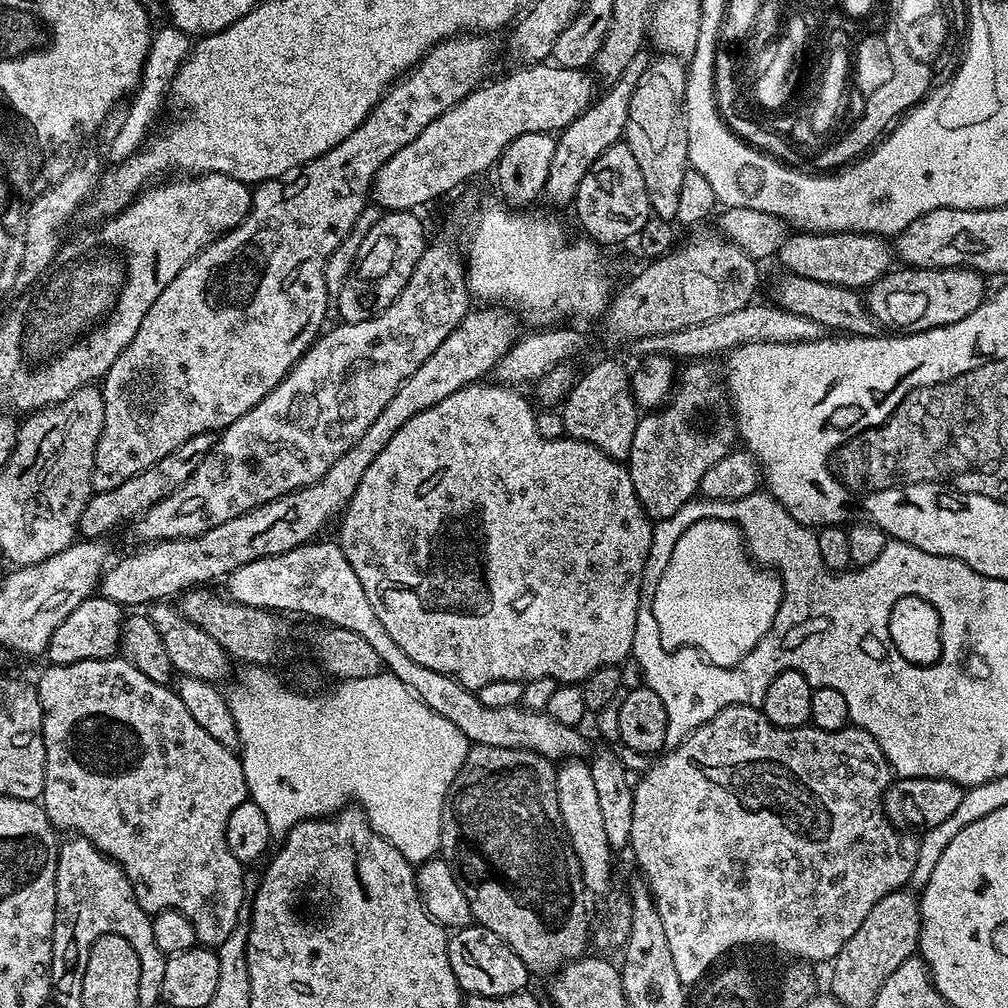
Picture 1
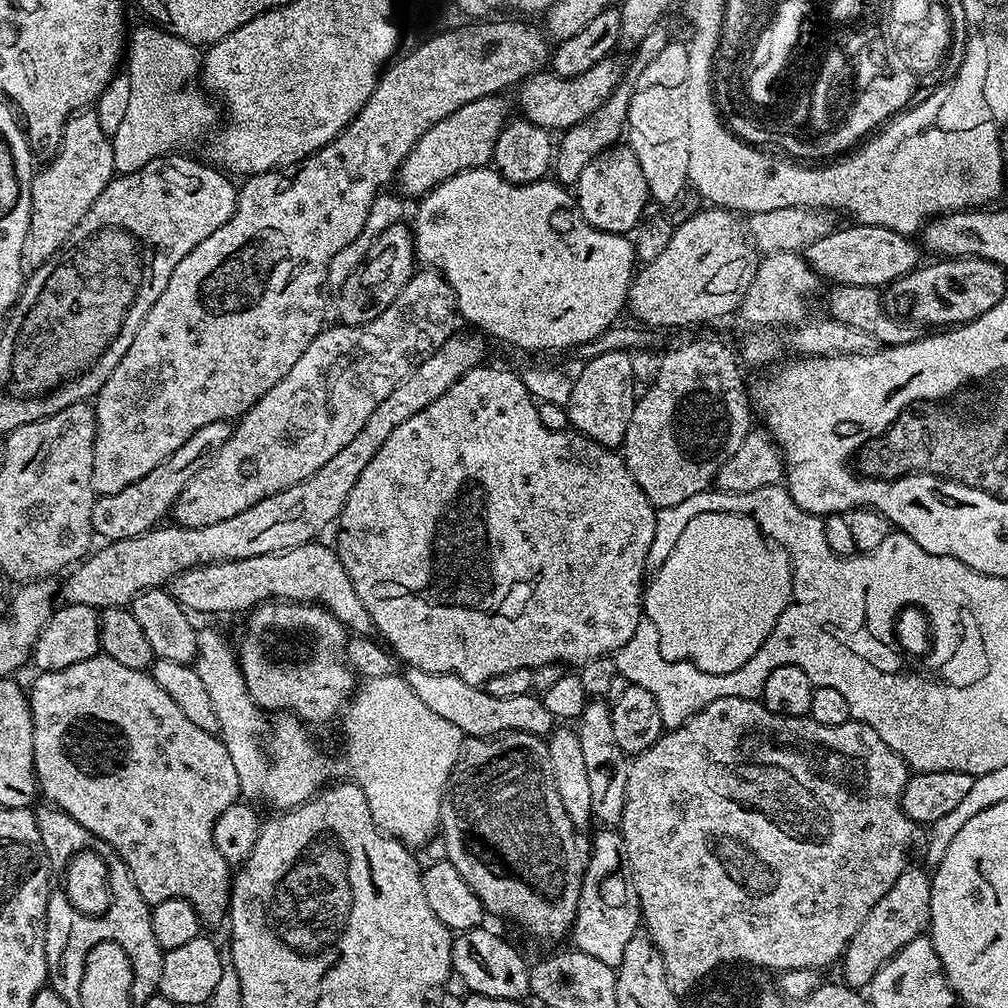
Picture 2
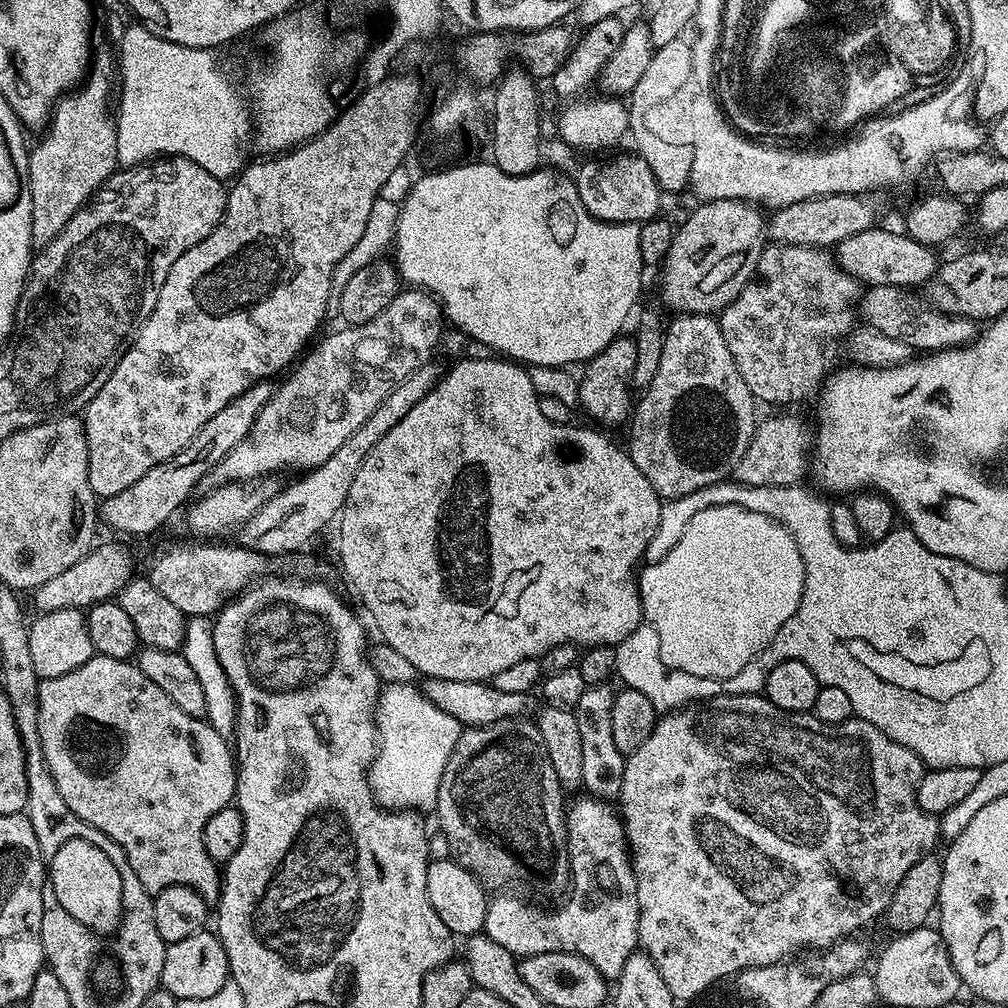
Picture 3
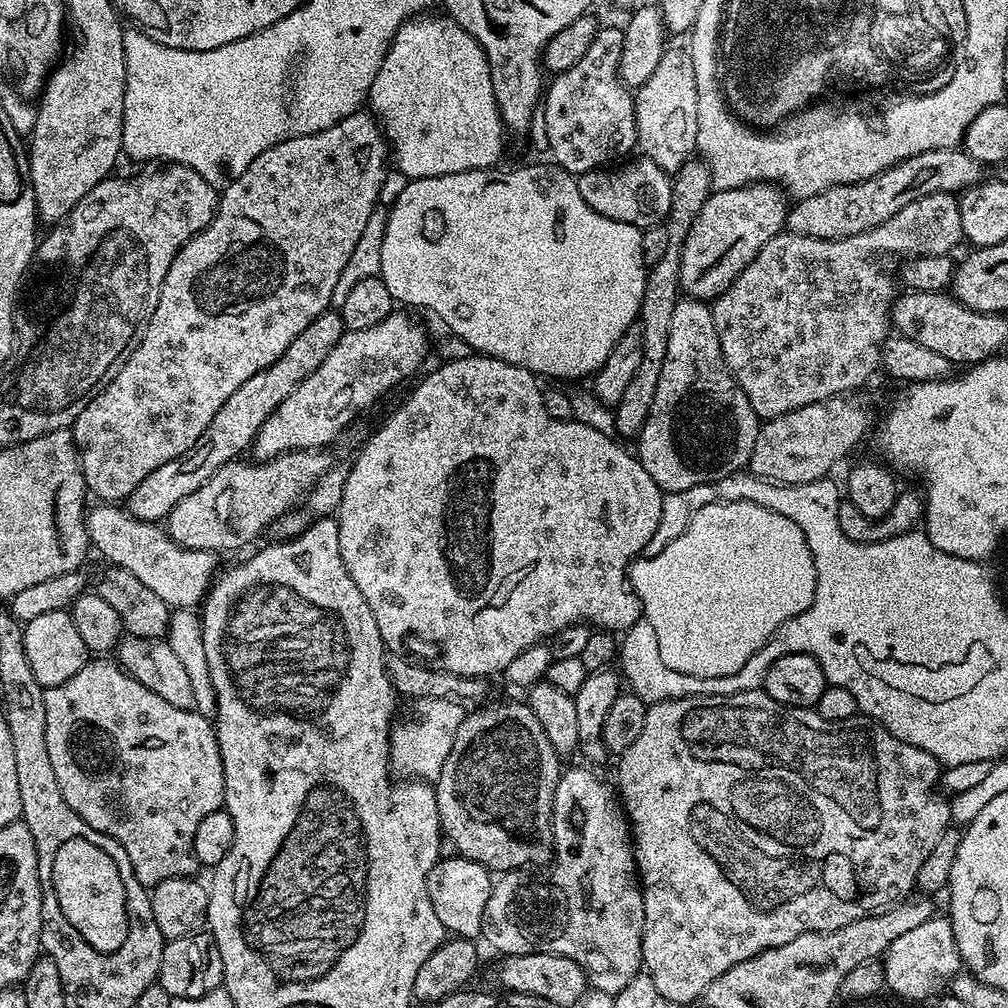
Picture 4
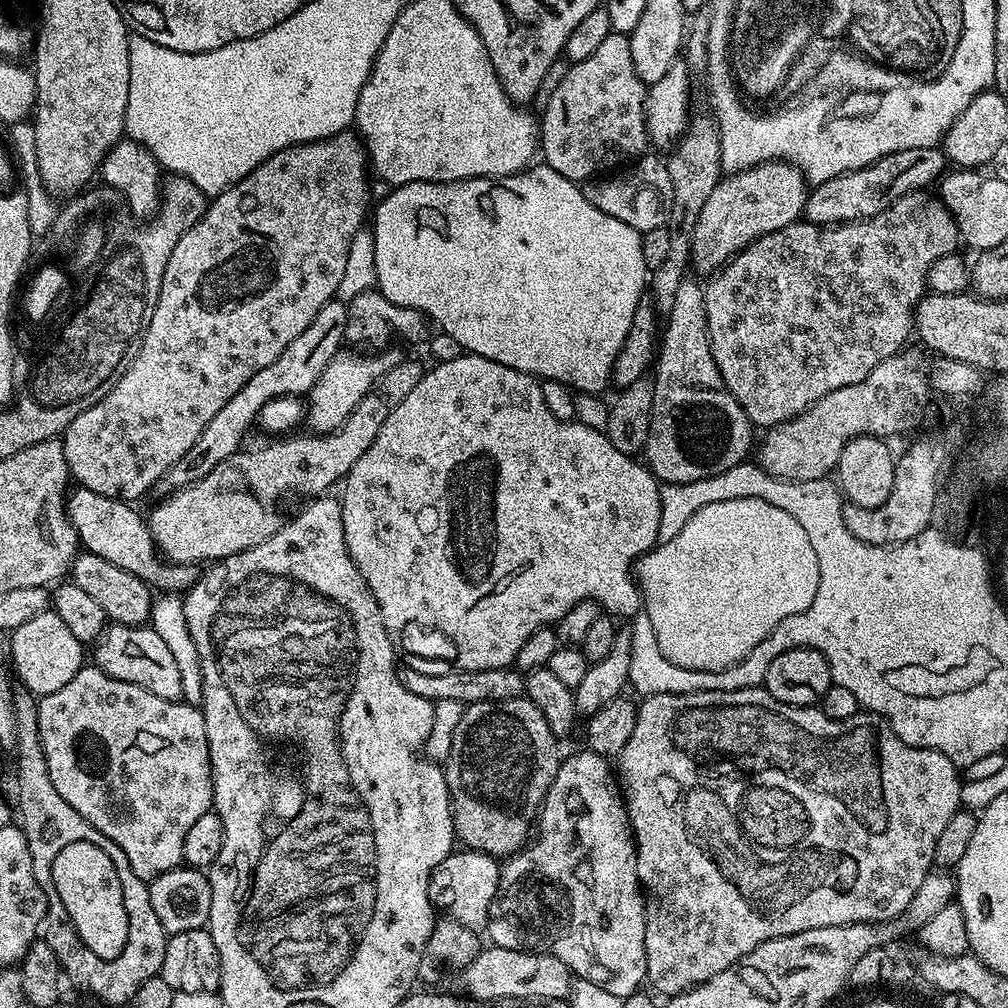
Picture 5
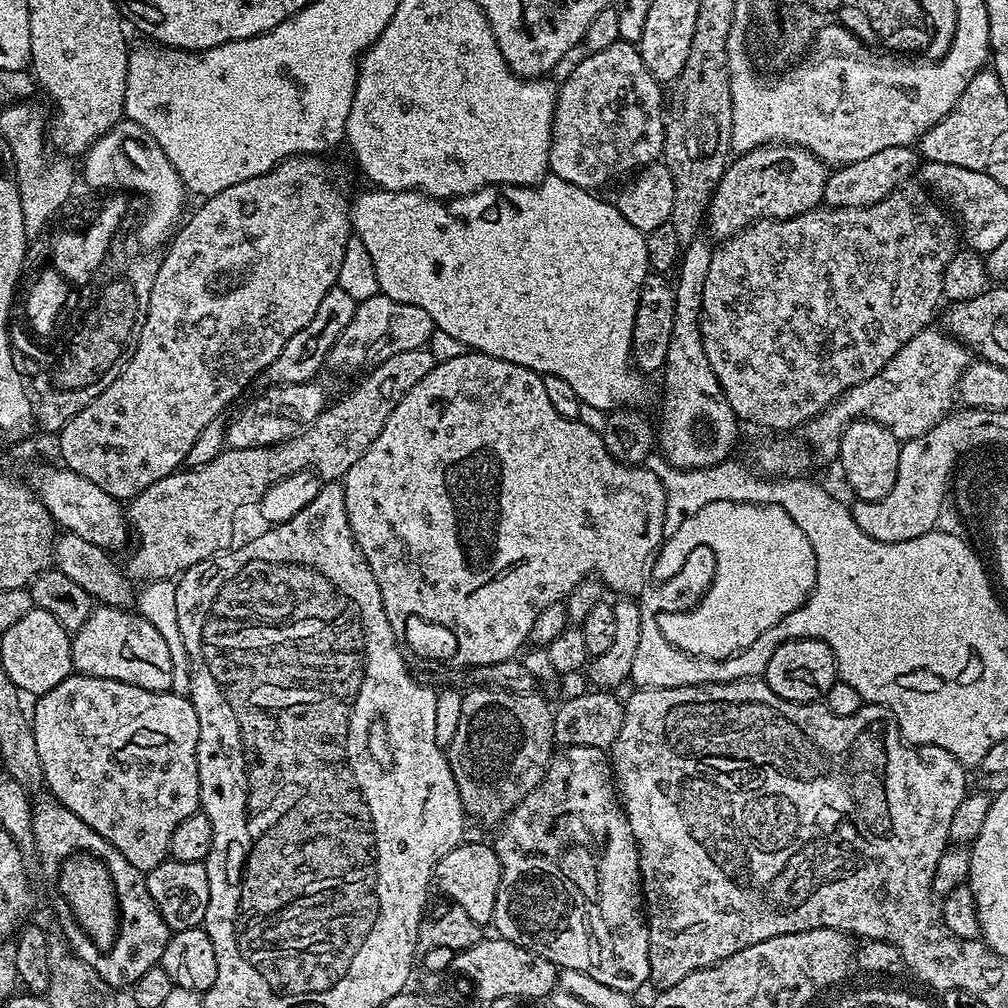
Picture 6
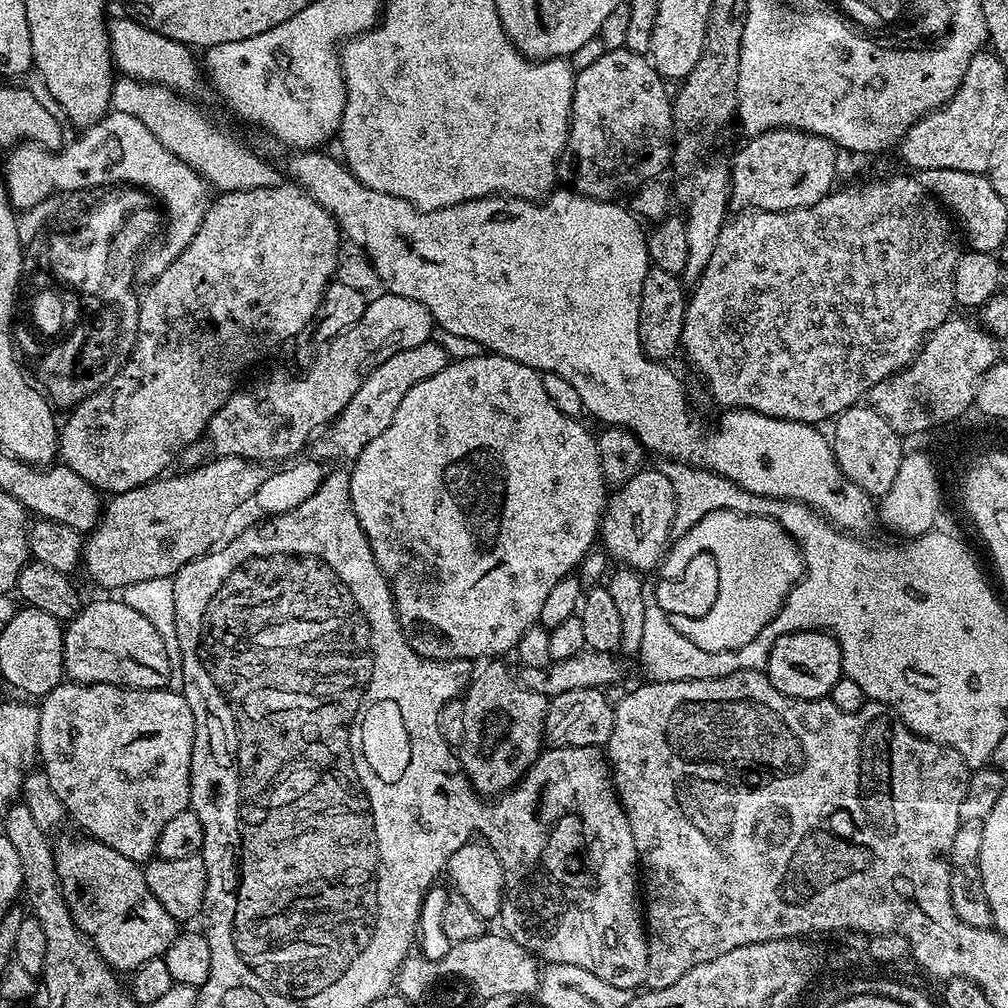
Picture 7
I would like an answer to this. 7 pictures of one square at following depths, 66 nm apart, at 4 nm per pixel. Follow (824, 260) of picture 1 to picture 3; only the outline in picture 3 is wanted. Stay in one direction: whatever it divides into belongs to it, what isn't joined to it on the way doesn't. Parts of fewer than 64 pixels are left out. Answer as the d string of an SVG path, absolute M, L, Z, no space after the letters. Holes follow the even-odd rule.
M877 226L870 230L862 230L862 234L854 234L836 245L834 255L840 269L859 280L863 285L896 286L905 290L916 290L927 285L936 275L938 259L931 247L918 242L912 236L891 232L888 228Z

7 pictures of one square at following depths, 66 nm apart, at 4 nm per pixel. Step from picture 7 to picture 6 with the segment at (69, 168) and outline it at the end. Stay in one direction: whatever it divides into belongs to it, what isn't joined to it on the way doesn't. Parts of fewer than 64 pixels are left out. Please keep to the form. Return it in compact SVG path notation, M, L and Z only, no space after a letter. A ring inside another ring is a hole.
M124 118L119 124L115 124L98 142L94 142L91 148L82 157L82 180L89 184L92 190L127 190L129 193L144 191L152 194L155 200L156 210L164 217L164 224L168 228L175 229L178 224L176 213L184 210L184 196L186 189L180 181L180 175L170 166L170 158L162 154L158 142L154 140L142 128L132 120Z

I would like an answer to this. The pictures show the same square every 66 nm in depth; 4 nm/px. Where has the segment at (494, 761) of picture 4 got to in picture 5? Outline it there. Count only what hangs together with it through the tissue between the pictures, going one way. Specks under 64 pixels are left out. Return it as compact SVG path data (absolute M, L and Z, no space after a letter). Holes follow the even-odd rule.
M526 698L518 700L483 700L465 707L462 718L458 722L458 730L454 730L452 735L450 754L442 764L446 786L450 794L450 802L452 803L452 825L456 831L456 840L459 843L464 843L461 845L465 849L473 852L486 852L488 855L497 858L507 858L519 852L528 843L534 832L534 821L537 819L540 806L544 802L544 795L550 790L552 779L555 778L560 769L562 752L556 749L556 744L558 744L558 737L550 730L542 710L538 706L534 706L534 702L530 702Z

